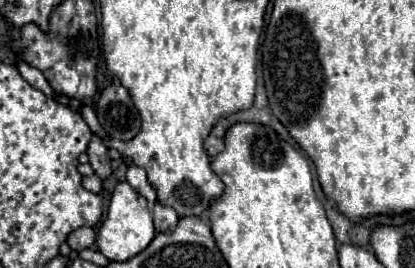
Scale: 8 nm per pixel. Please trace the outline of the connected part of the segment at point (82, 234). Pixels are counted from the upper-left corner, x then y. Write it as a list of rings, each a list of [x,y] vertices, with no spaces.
[[[83,226],[83,228],[75,230],[75,232],[71,232],[69,238],[67,238],[67,242],[69,242],[69,246],[71,246],[73,250],[81,252],[81,250],[93,246],[93,242],[95,242],[95,232],[93,232],[93,228]]]

